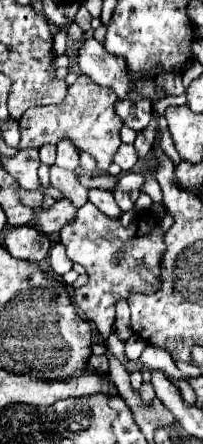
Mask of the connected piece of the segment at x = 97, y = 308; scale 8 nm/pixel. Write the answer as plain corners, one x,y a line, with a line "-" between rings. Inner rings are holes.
88,201
78,209
74,221
60,231
60,241
66,245
68,257
88,271
88,283
74,291
74,303
82,309
86,319
96,325
102,337
110,337
114,331
114,309
120,299
126,299
130,293
150,295
158,291
138,273
138,267
146,267
156,275
156,279
160,279
160,261
166,245
160,215
156,215
152,209
136,213
128,225
122,225
120,219
106,217

